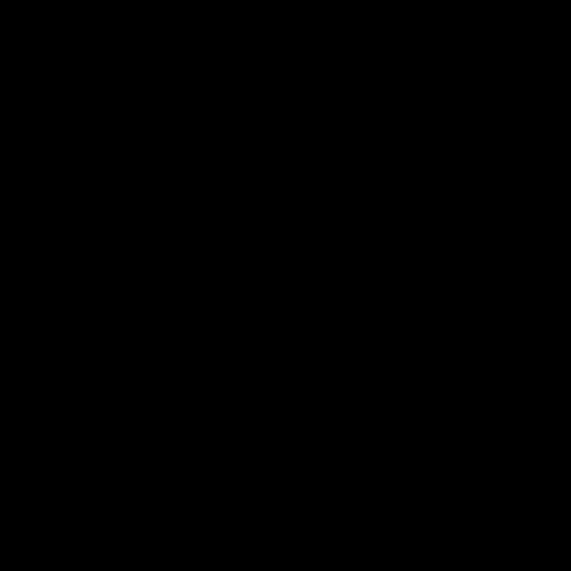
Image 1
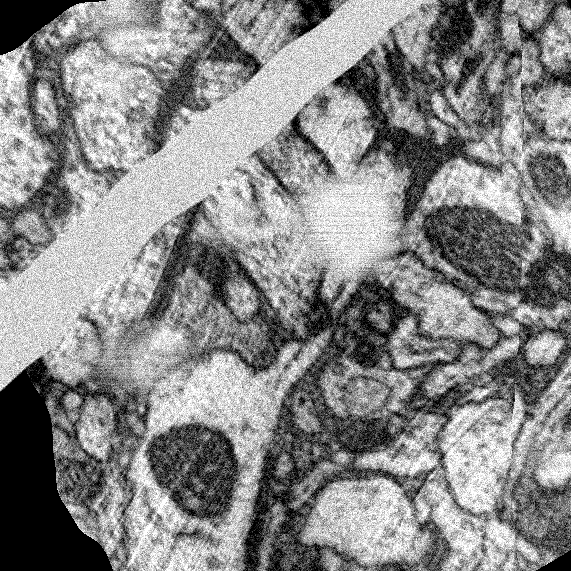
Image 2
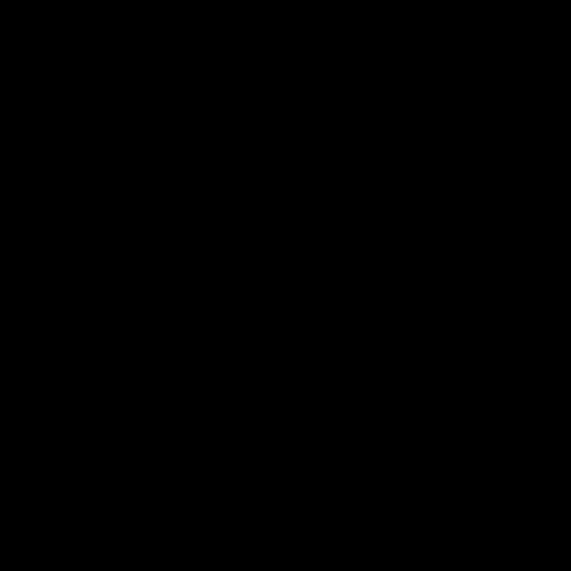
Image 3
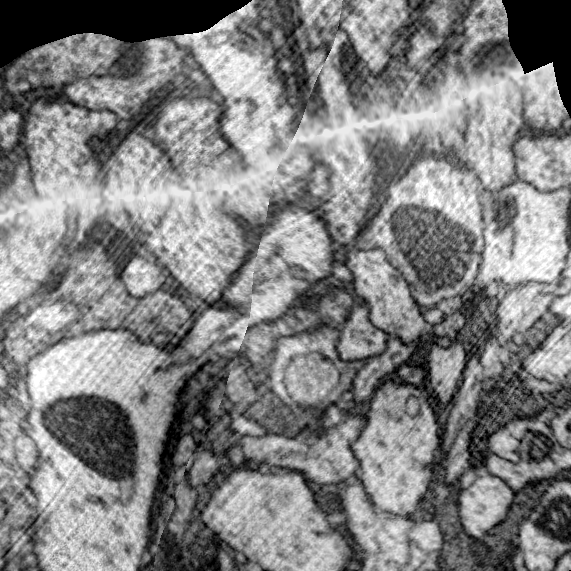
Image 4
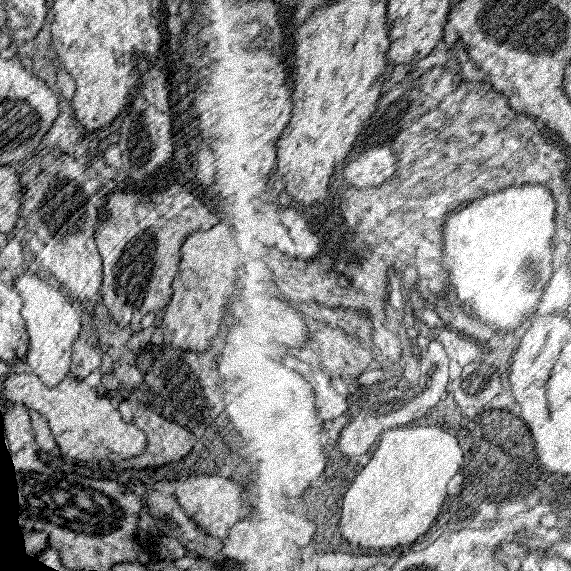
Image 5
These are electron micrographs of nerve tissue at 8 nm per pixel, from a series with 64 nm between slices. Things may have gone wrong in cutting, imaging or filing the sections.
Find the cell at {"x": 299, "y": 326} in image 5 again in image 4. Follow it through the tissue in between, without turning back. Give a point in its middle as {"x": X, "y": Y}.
{"x": 359, "y": 341}

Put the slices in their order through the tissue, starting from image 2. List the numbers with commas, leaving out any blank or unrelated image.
2, 4, 5

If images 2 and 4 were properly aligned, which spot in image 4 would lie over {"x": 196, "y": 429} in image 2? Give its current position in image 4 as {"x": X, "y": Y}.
{"x": 85, "y": 397}

